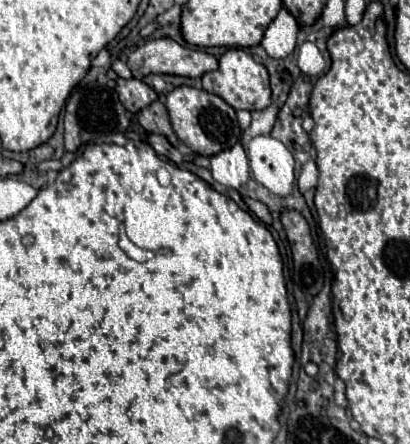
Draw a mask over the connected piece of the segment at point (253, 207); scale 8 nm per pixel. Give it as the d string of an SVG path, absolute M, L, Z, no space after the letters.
M242 196L242 198L250 211L253 212L261 222L266 225L271 225L272 217L265 204L258 200L246 198L245 196Z

